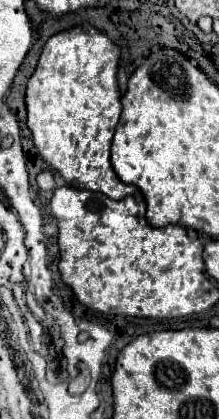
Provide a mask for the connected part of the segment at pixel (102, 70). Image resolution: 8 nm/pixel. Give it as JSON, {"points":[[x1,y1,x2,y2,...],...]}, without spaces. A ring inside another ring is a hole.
{"points":[[70,28,54,34,42,48,38,58,38,66,28,80,26,88,26,108,28,108,28,128,34,138,34,146,40,156,62,174,68,186,78,190,102,192,114,200,122,200,138,192,136,186,122,184,118,180,112,164,110,164,110,142,114,136,114,128,120,120,120,94,116,82,120,48,96,28]]}

